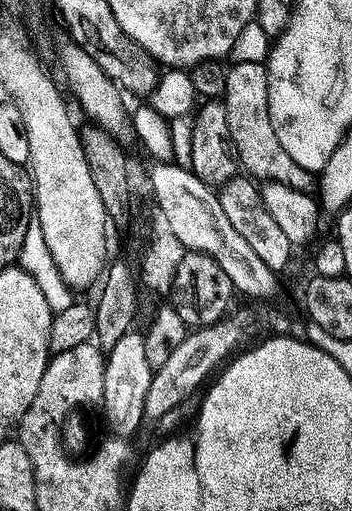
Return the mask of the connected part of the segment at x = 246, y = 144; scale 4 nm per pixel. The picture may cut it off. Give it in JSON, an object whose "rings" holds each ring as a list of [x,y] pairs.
{"rings":[[[235,64],[227,73],[227,95],[225,103],[229,110],[229,130],[233,133],[233,142],[239,155],[239,163],[244,173],[250,174],[256,181],[284,184],[298,192],[310,193],[312,173],[301,170],[289,158],[285,146],[277,139],[277,130],[273,130],[269,118],[269,74],[266,64]]]}

